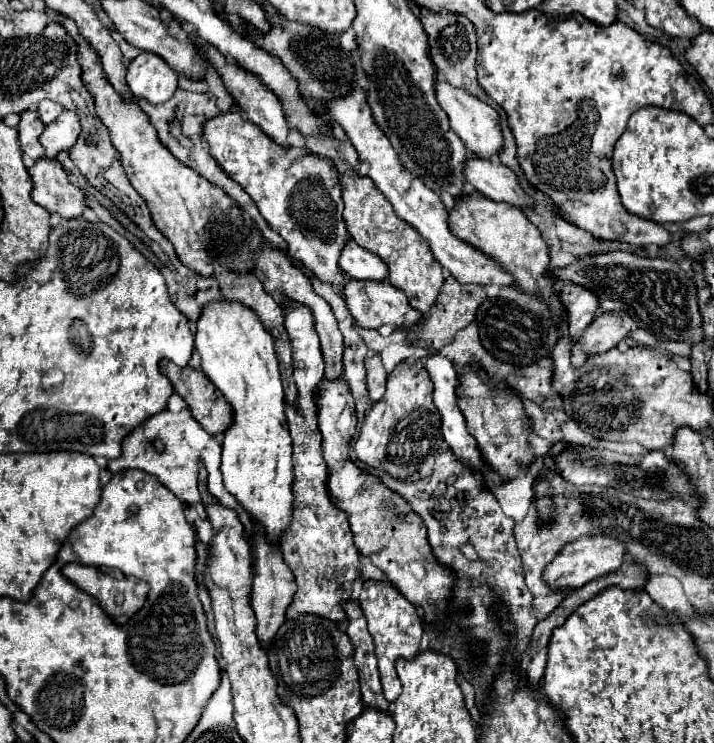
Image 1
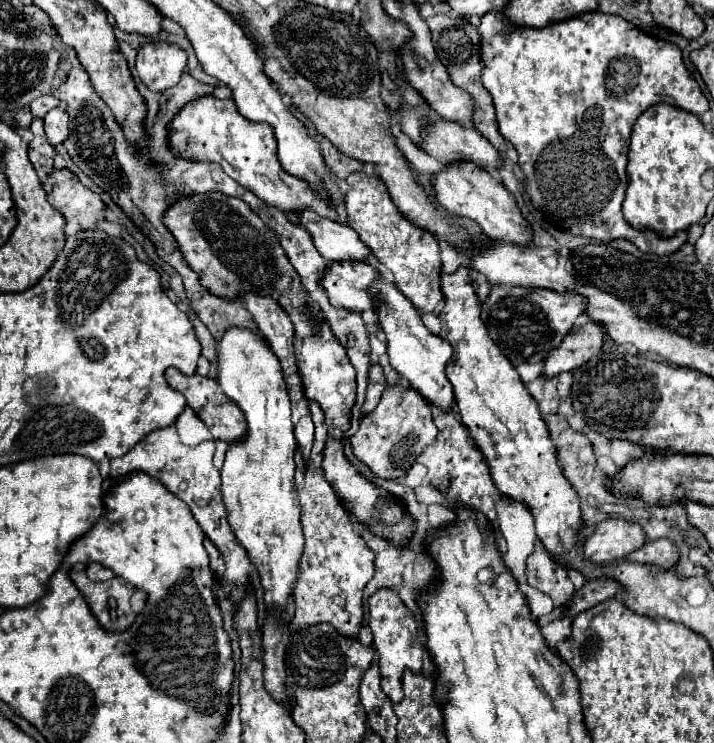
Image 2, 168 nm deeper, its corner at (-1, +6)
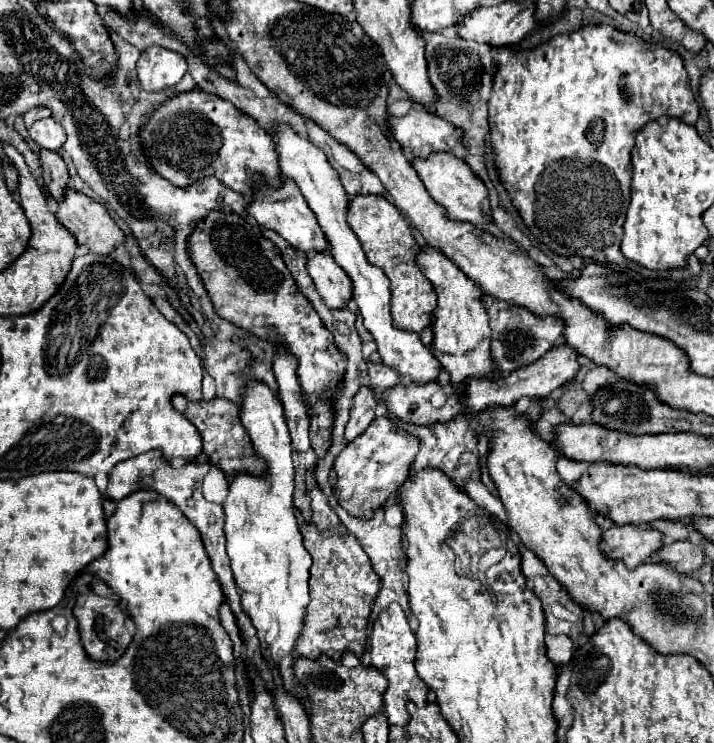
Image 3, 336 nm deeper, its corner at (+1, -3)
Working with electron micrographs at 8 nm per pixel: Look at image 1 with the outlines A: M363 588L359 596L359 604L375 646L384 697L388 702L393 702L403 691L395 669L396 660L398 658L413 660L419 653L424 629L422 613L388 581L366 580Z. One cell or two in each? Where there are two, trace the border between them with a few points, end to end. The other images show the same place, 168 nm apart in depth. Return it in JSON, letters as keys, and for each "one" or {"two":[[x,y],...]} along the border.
{"A":"one"}

